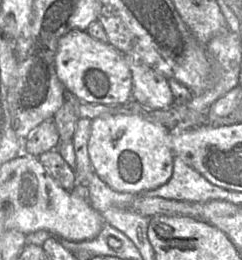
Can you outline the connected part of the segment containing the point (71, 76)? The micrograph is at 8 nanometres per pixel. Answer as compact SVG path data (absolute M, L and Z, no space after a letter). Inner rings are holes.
M72 29L59 39L55 68L66 91L81 101L116 105L127 103L132 99L132 74L124 54L108 41L96 40L86 31Z

